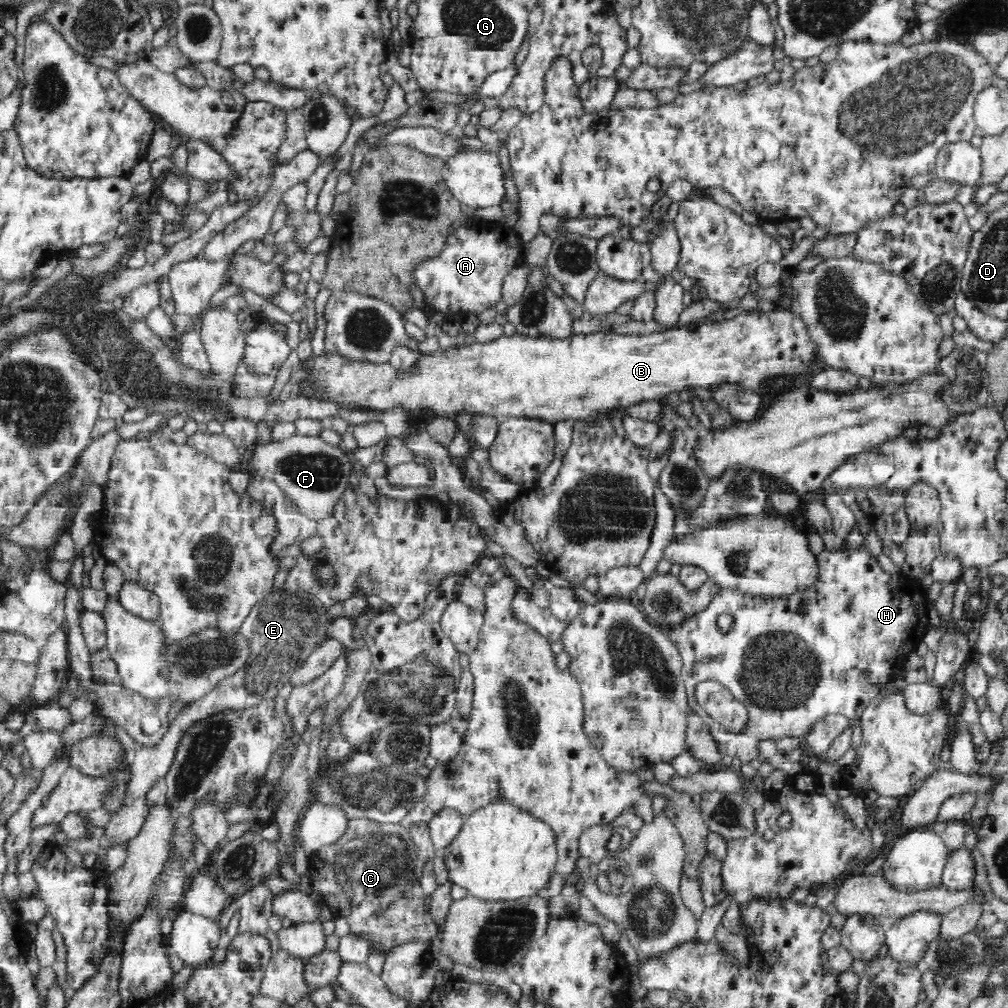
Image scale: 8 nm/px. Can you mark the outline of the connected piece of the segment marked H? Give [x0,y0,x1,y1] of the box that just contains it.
[668,549,929,764]

